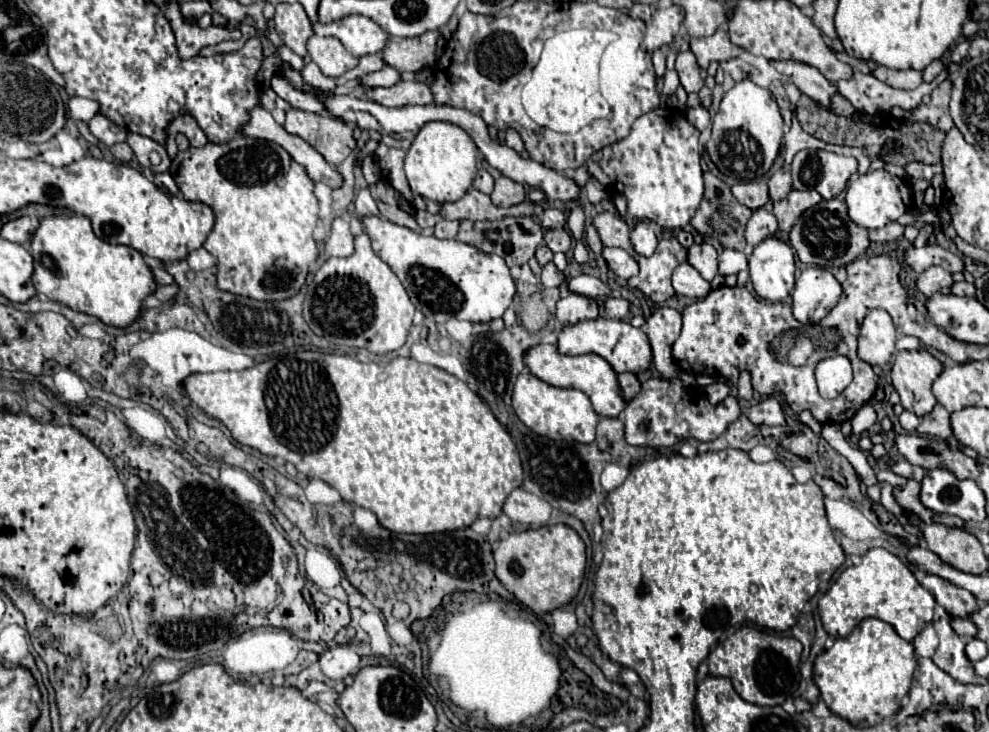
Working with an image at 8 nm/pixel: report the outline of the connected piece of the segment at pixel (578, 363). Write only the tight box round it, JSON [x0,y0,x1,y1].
[524,344,626,416]

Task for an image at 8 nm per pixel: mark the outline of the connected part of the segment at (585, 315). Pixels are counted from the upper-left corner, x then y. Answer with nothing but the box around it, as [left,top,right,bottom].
[556,294,598,326]

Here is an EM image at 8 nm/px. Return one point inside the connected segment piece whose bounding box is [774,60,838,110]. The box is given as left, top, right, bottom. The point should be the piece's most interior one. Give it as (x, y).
(810, 81)

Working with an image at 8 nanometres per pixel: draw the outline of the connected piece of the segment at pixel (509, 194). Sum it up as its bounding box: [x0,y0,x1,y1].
[492,176,526,206]

